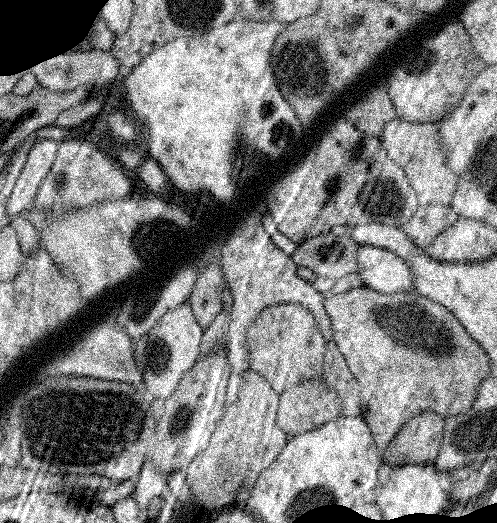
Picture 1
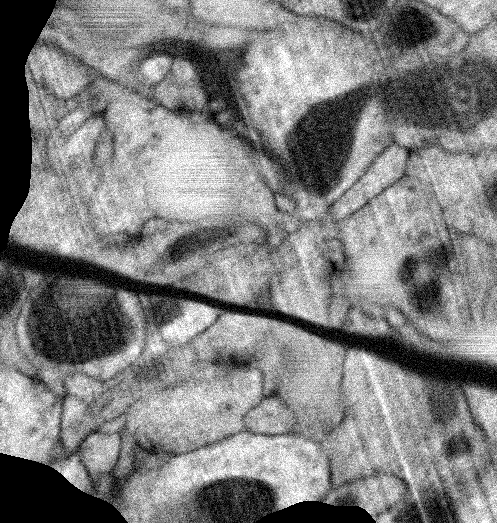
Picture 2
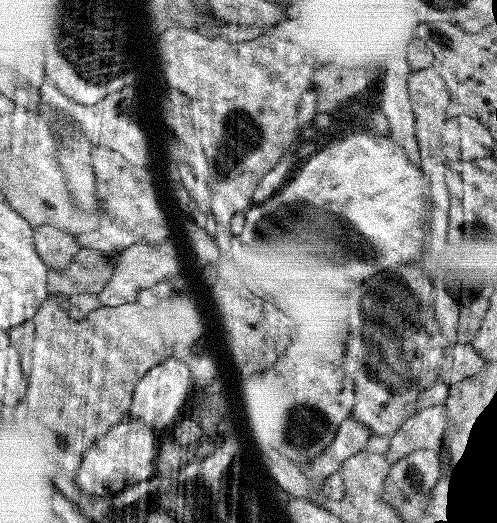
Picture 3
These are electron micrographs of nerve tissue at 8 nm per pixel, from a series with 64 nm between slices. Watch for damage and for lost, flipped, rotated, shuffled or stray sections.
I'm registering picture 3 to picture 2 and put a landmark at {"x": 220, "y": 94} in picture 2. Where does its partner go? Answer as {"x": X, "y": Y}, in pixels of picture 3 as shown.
{"x": 338, "y": 126}

